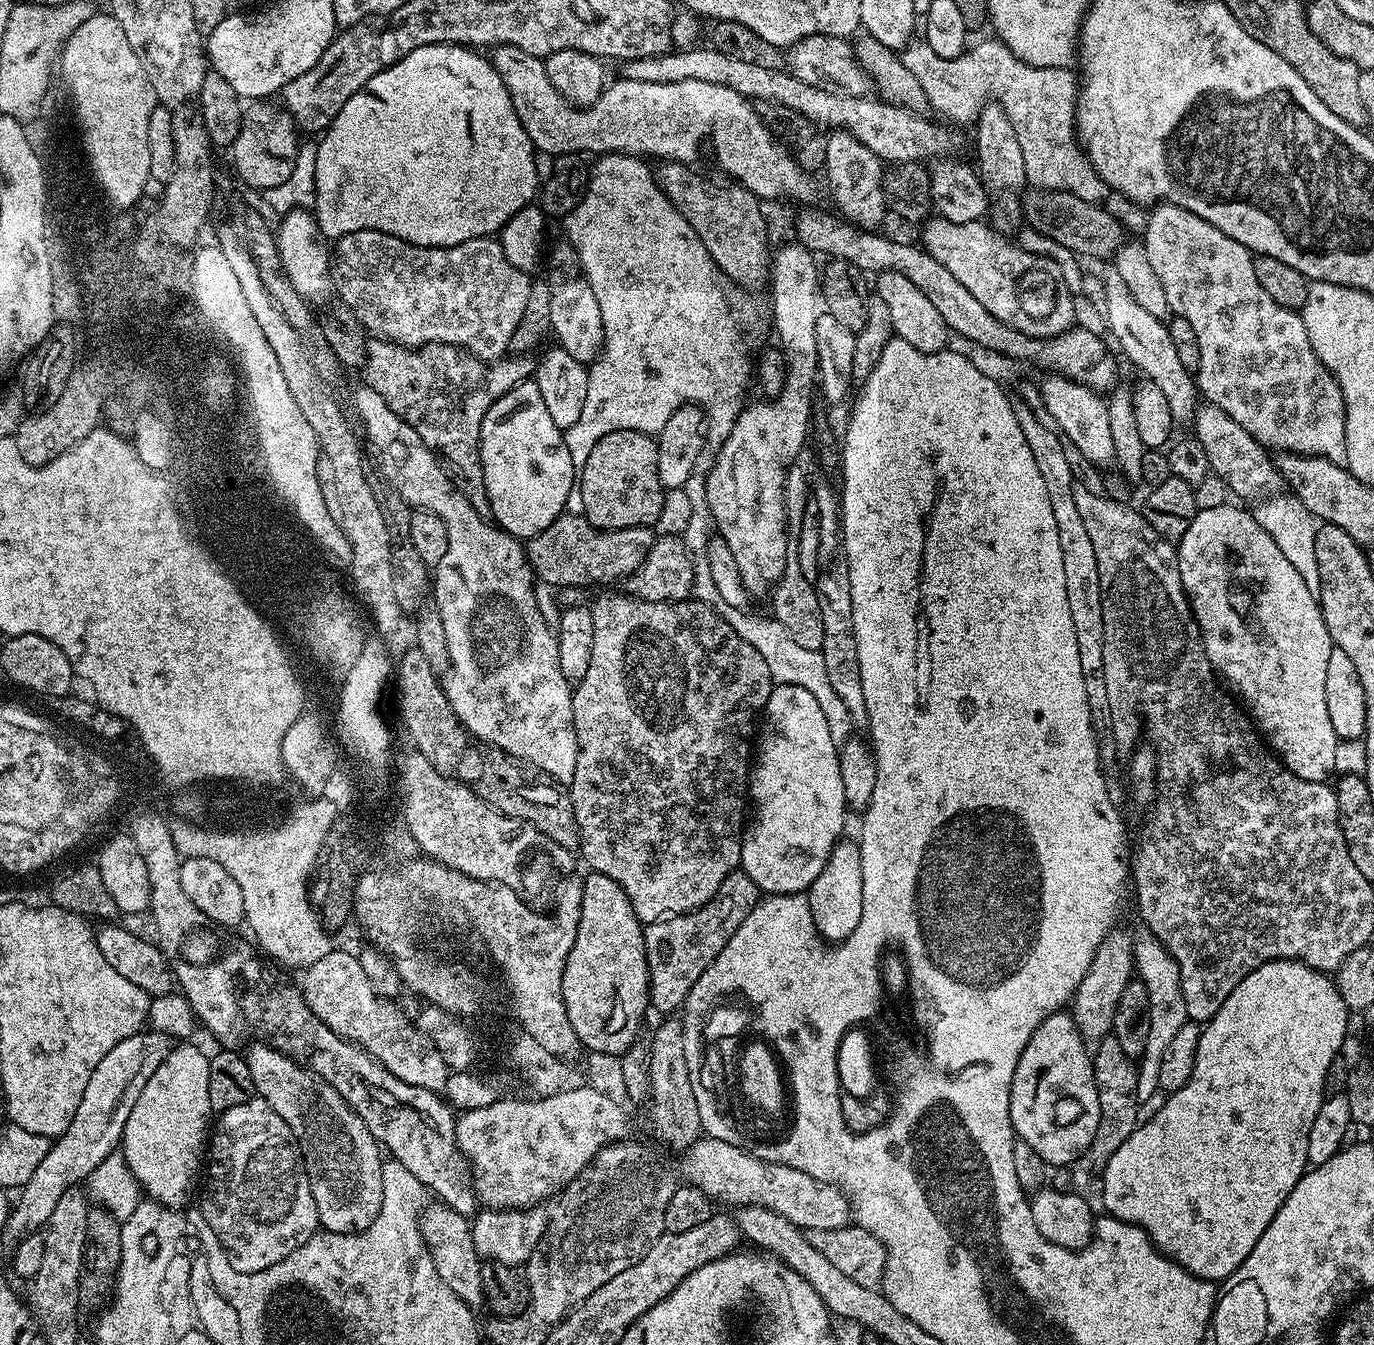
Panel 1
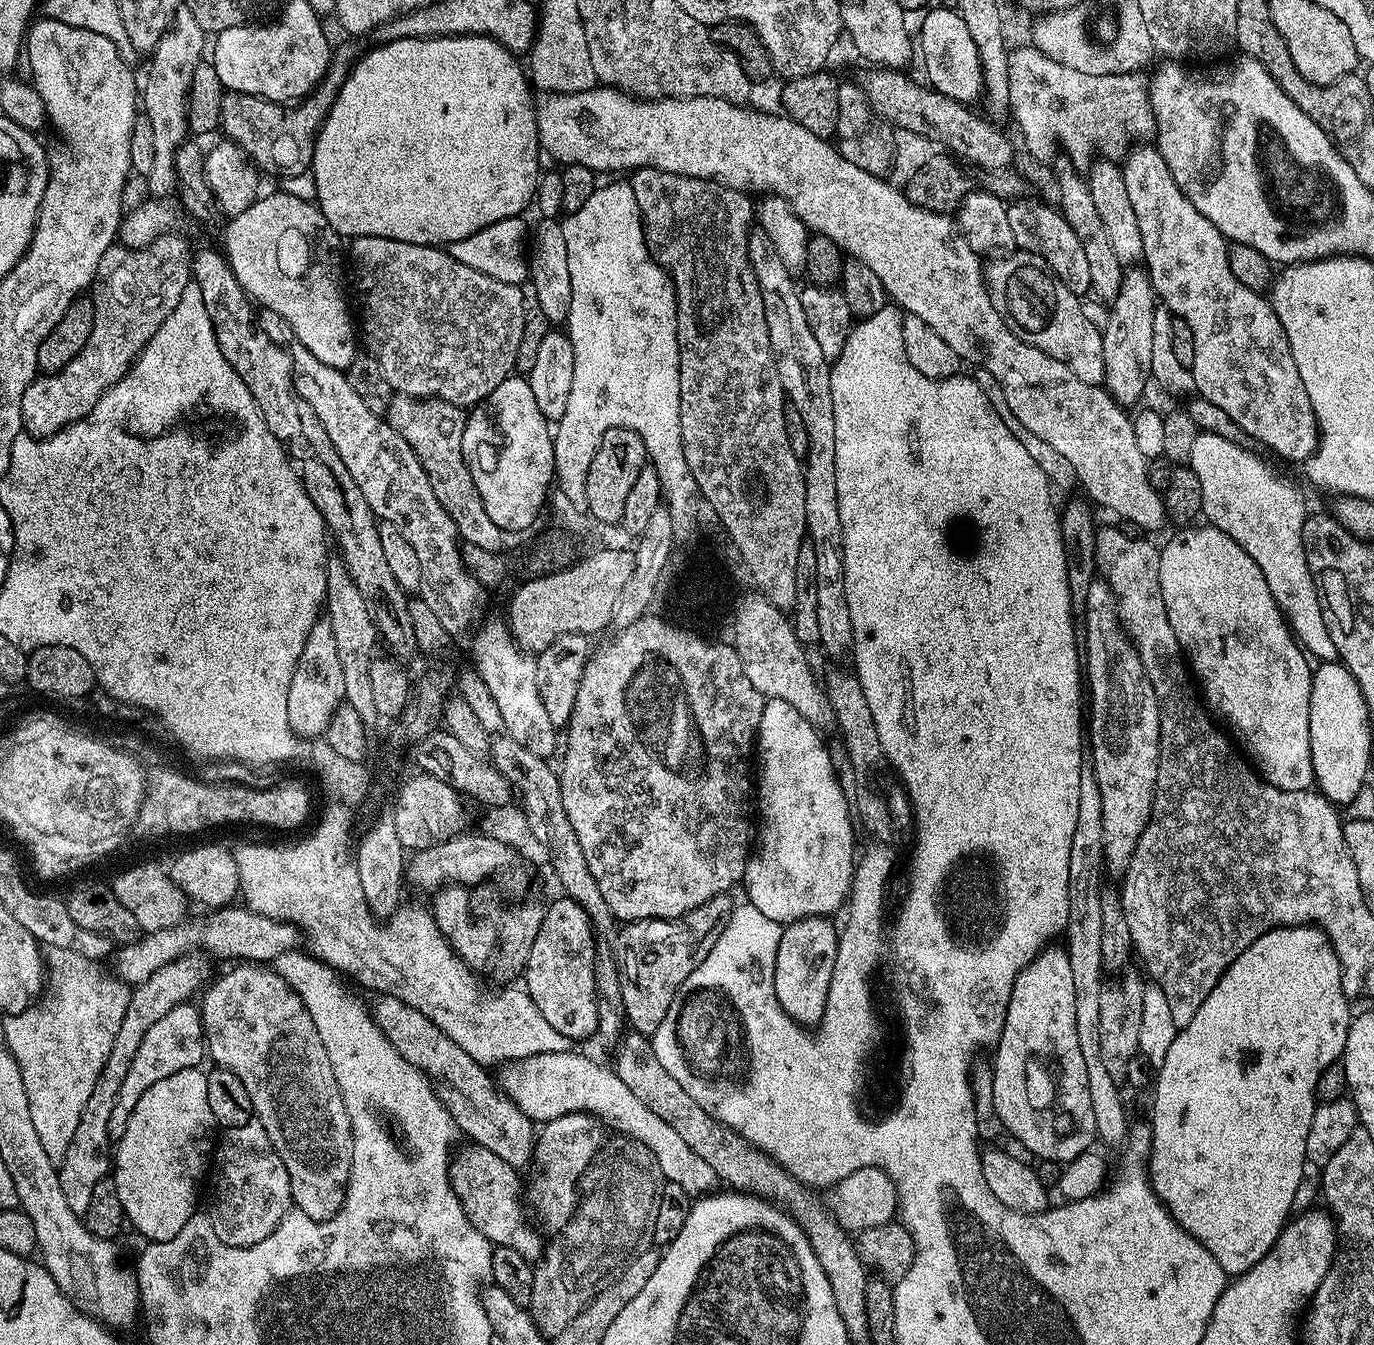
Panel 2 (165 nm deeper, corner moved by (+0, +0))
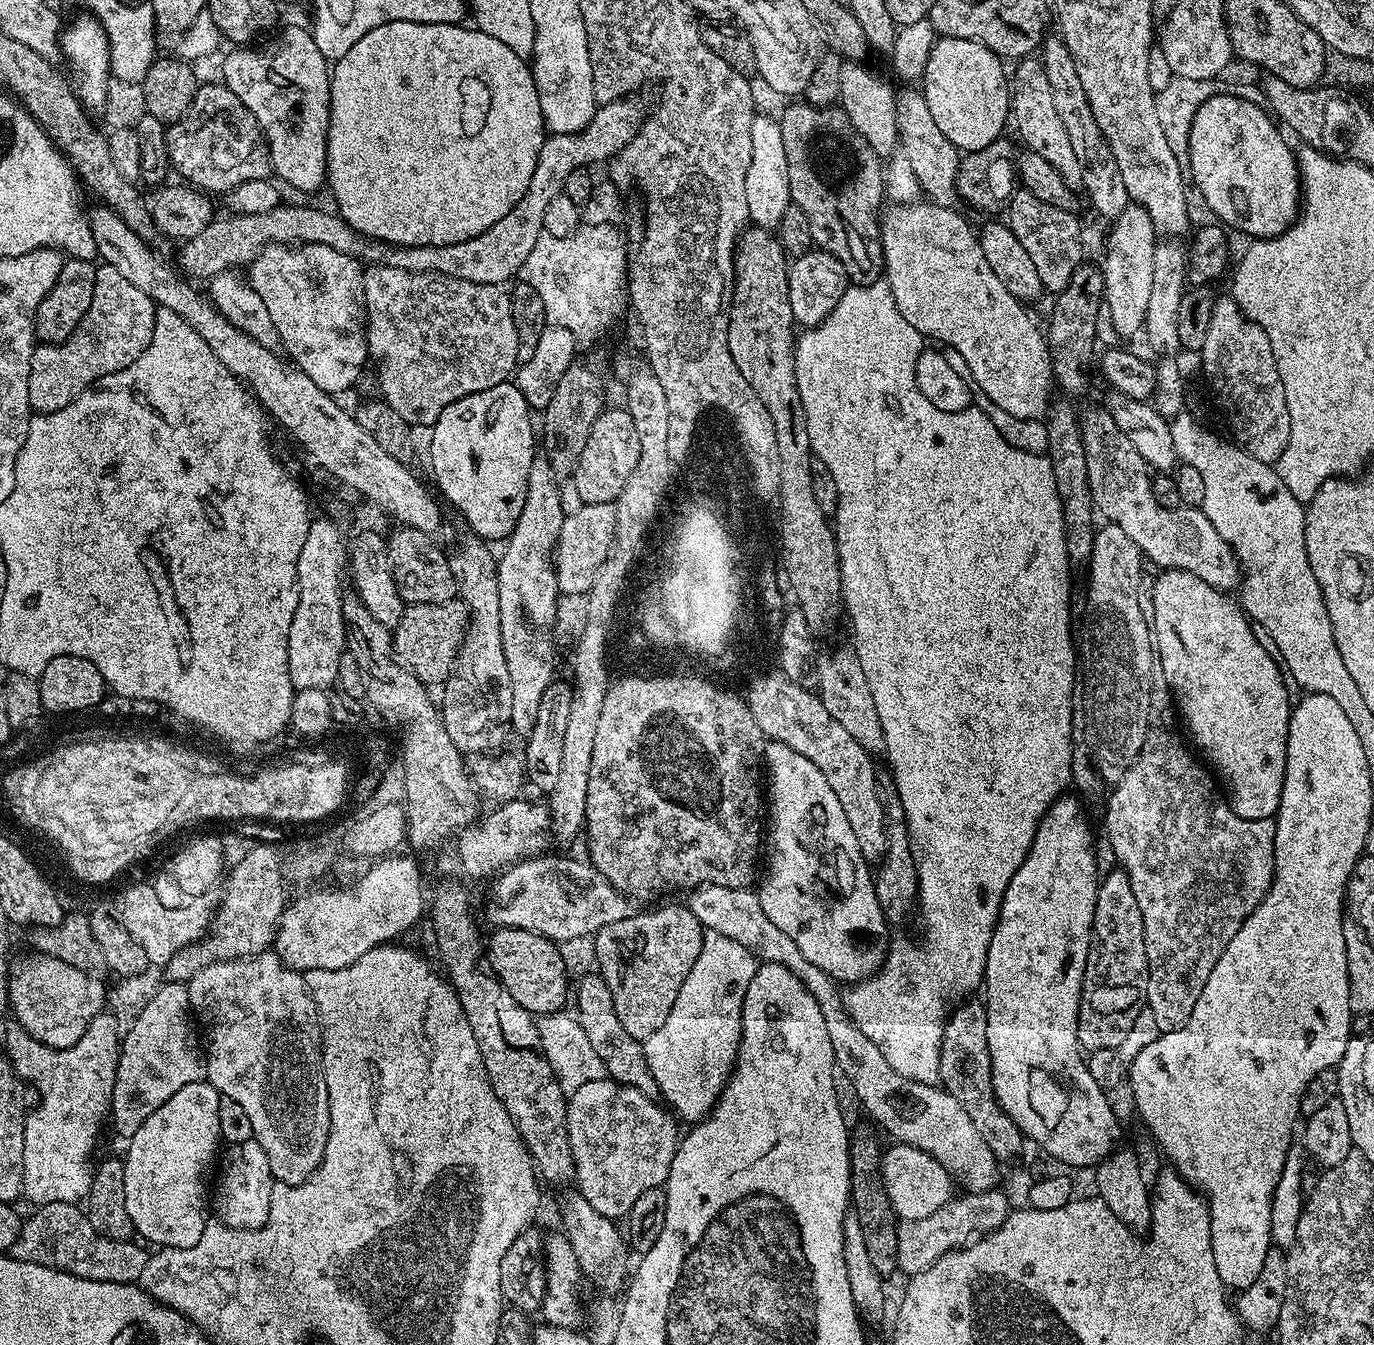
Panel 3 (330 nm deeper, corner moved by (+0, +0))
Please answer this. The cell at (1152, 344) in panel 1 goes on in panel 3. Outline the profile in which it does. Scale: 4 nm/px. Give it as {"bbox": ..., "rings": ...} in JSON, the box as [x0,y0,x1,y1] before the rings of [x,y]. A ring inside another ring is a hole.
{"bbox":[1010,58,1082,189],"rings":[[[1024,58],[1017,64],[1020,65],[1016,73],[1010,76],[1010,116],[1014,124],[1016,120],[1016,128],[1024,139],[1023,147],[1034,154],[1042,154],[1042,158],[1062,174],[1066,186],[1082,189],[1082,169],[1066,134],[1066,126],[1062,126],[1062,117],[1054,107],[1054,93],[1050,91],[1043,63],[1036,58]]]}

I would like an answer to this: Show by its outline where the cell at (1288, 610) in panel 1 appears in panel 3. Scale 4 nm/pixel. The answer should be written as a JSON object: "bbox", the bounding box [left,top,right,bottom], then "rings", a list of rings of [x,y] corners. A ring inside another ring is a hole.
{"bbox":[1150,568,1293,820],"rings":[[[1177,568],[1161,571],[1153,584],[1156,585],[1150,588],[1154,602],[1150,627],[1154,633],[1158,672],[1168,683],[1179,719],[1183,727],[1184,724],[1188,727],[1190,740],[1192,735],[1191,743],[1202,756],[1204,751],[1203,759],[1211,765],[1222,784],[1224,779],[1228,805],[1238,818],[1272,820],[1280,805],[1282,782],[1286,778],[1286,742],[1293,709],[1290,700],[1288,704],[1289,685],[1277,657],[1260,645],[1261,637],[1254,631],[1252,621],[1245,616],[1243,607],[1231,600],[1233,597],[1229,593]]]}

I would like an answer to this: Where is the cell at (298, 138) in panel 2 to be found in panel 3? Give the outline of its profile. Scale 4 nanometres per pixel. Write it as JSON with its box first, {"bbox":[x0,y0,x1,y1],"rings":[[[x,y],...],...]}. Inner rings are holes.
{"bbox":[166,82,272,194],"rings":[[[223,82],[197,87],[186,114],[167,129],[166,151],[177,177],[208,194],[227,194],[240,183],[272,172],[263,130],[256,125],[254,114],[242,106],[242,98]]]}

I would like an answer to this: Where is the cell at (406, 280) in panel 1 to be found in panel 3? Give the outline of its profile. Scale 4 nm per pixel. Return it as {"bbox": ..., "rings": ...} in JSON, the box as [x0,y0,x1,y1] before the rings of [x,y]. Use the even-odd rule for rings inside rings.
{"bbox":[364,264,518,426],"rings":[[[374,264],[364,268],[364,294],[366,310],[366,329],[368,355],[380,363],[380,392],[382,399],[394,408],[399,417],[411,426],[435,424],[442,410],[450,406],[458,398],[469,396],[482,390],[490,390],[490,386],[505,383],[518,367],[518,330],[514,326],[512,313],[512,297],[507,287],[499,284],[483,284],[482,282],[466,282],[462,278],[450,278],[437,272],[411,272],[398,270],[385,264]]]}

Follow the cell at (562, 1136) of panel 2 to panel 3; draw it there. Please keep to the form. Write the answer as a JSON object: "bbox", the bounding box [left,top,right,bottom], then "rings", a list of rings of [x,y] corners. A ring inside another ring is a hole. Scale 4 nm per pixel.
{"bbox":[566,1078,678,1221],"rings":[[[611,1078],[586,1082],[586,1086],[571,1092],[567,1101],[566,1130],[570,1134],[570,1150],[576,1167],[575,1191],[580,1192],[582,1198],[586,1198],[586,1202],[598,1210],[598,1214],[619,1221],[627,1217],[634,1202],[638,1202],[638,1197],[646,1194],[646,1190],[667,1185],[678,1143],[677,1121],[663,1103],[655,1104],[657,1101],[642,1090],[620,1084]]]}

